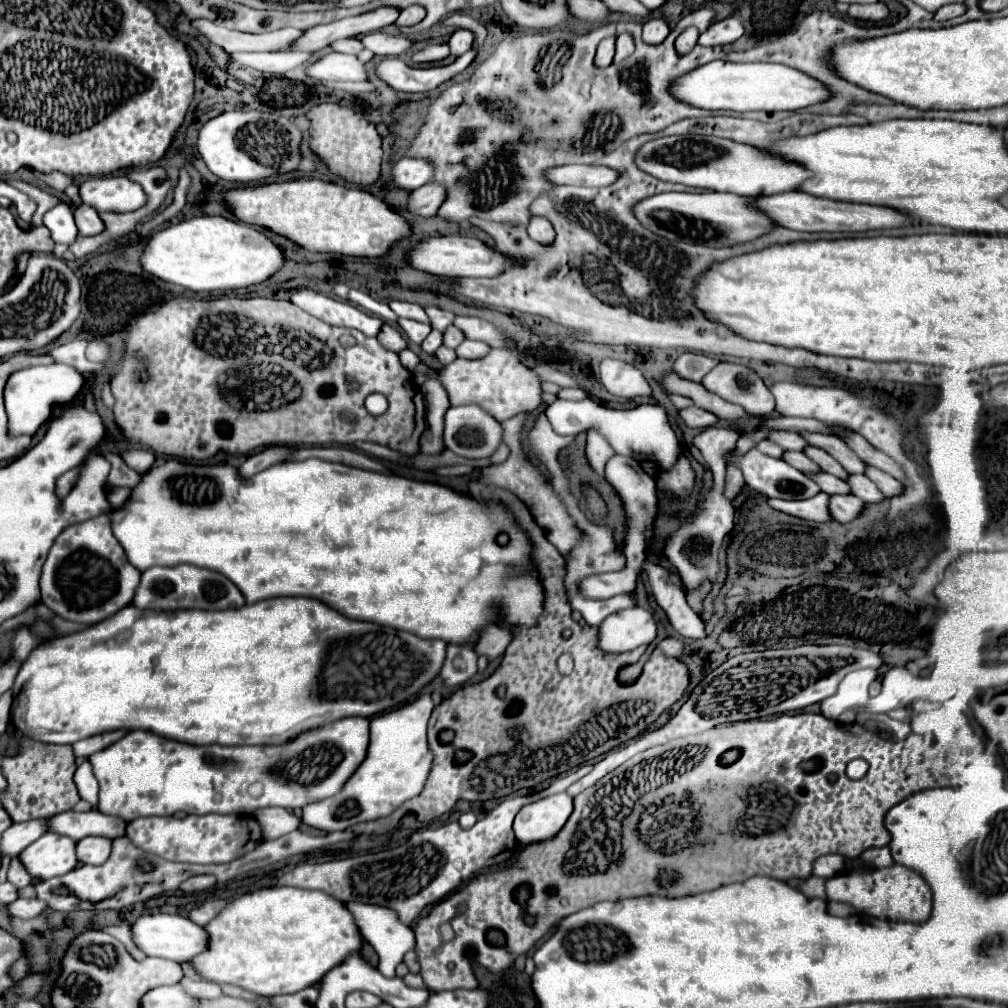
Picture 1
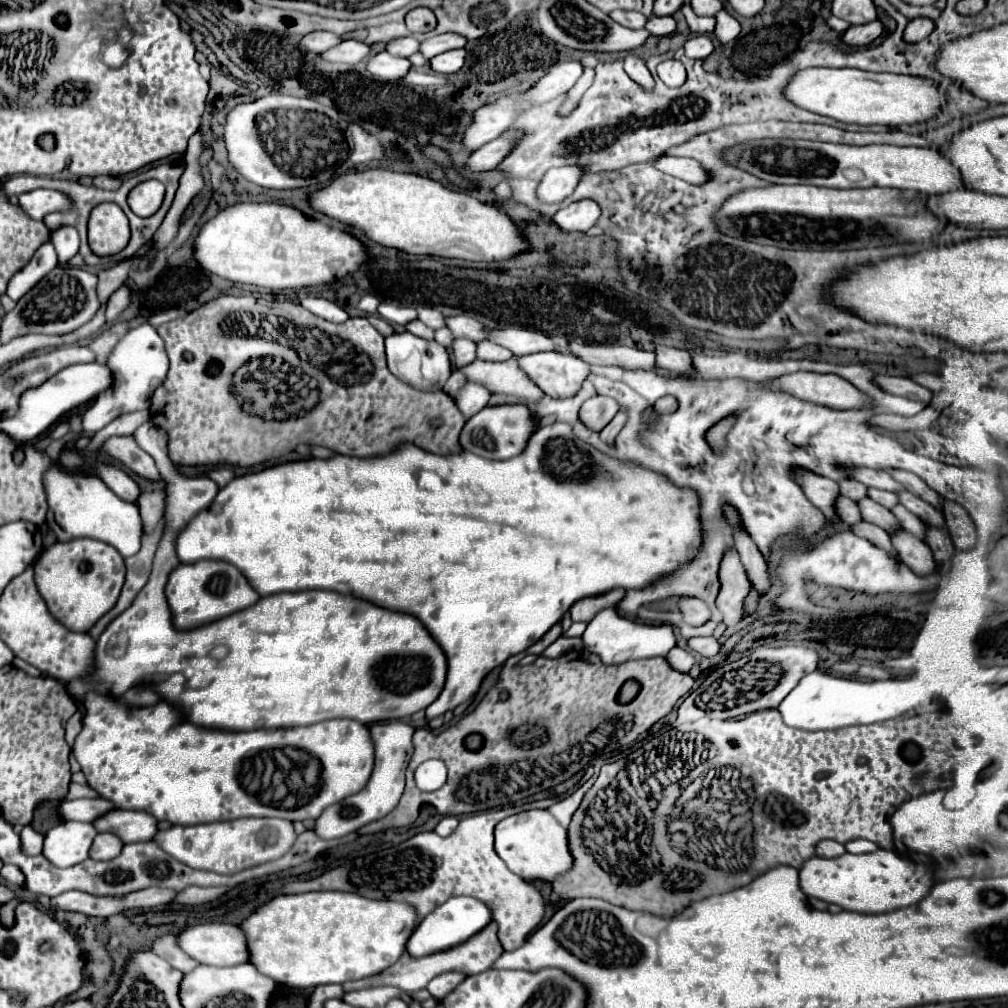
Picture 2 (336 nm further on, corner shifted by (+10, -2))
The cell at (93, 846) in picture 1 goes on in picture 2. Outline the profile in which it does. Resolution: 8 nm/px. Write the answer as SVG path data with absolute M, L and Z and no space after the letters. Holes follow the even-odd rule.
M102 832L94 838L94 844L90 848L90 858L94 860L110 860L118 856L118 852L124 848L124 842L112 834L112 832Z

